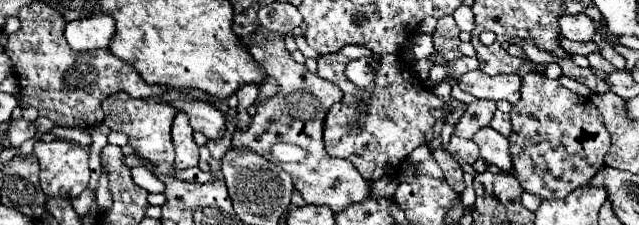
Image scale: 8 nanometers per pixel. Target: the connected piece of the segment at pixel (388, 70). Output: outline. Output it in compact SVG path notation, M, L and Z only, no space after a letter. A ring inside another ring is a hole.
M345 45L337 53L321 55L317 61L319 77L325 77L343 91L341 101L331 105L327 111L323 141L329 155L351 161L367 181L375 181L385 175L395 175L407 161L409 153L417 145L425 143L425 133L435 125L435 117L431 117L429 109L449 109L449 105L443 103L433 91L427 91L421 79L413 77L413 71L401 57L379 57L375 91L365 93L345 77L347 63L361 57L373 57L373 53L361 45Z

